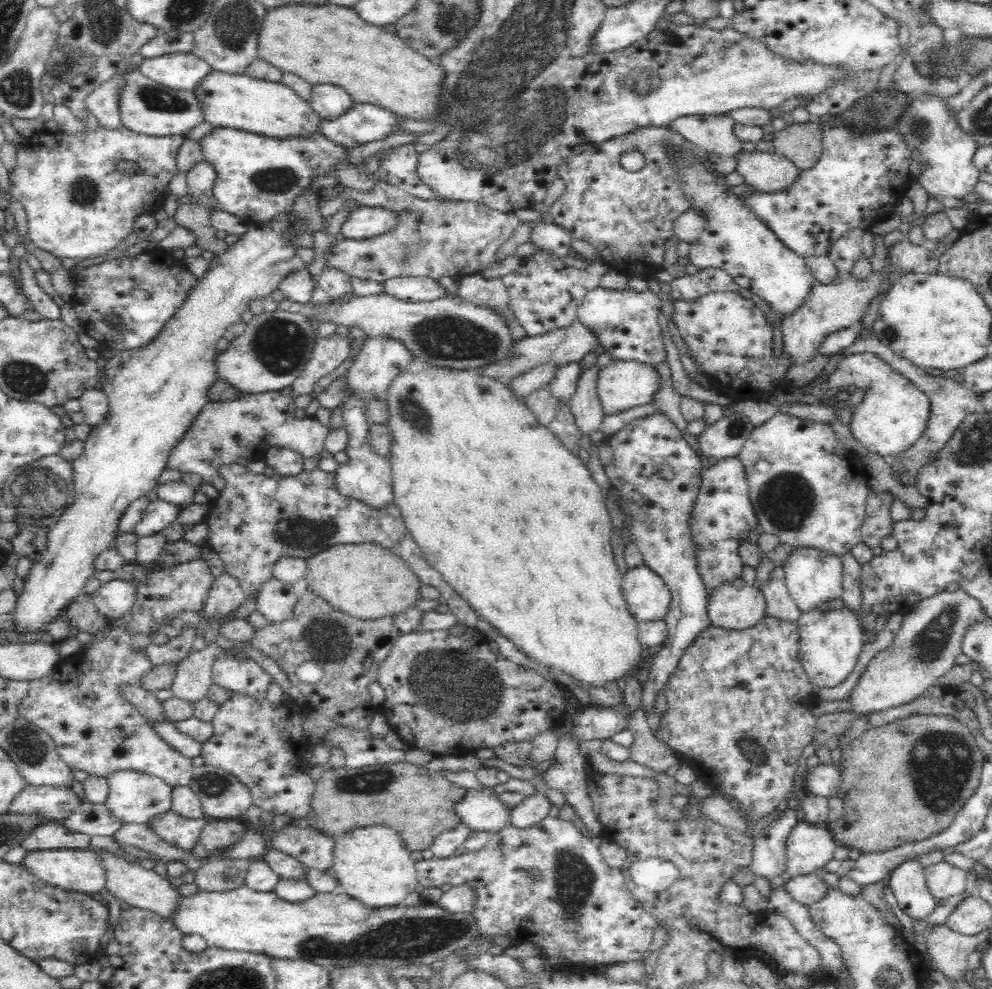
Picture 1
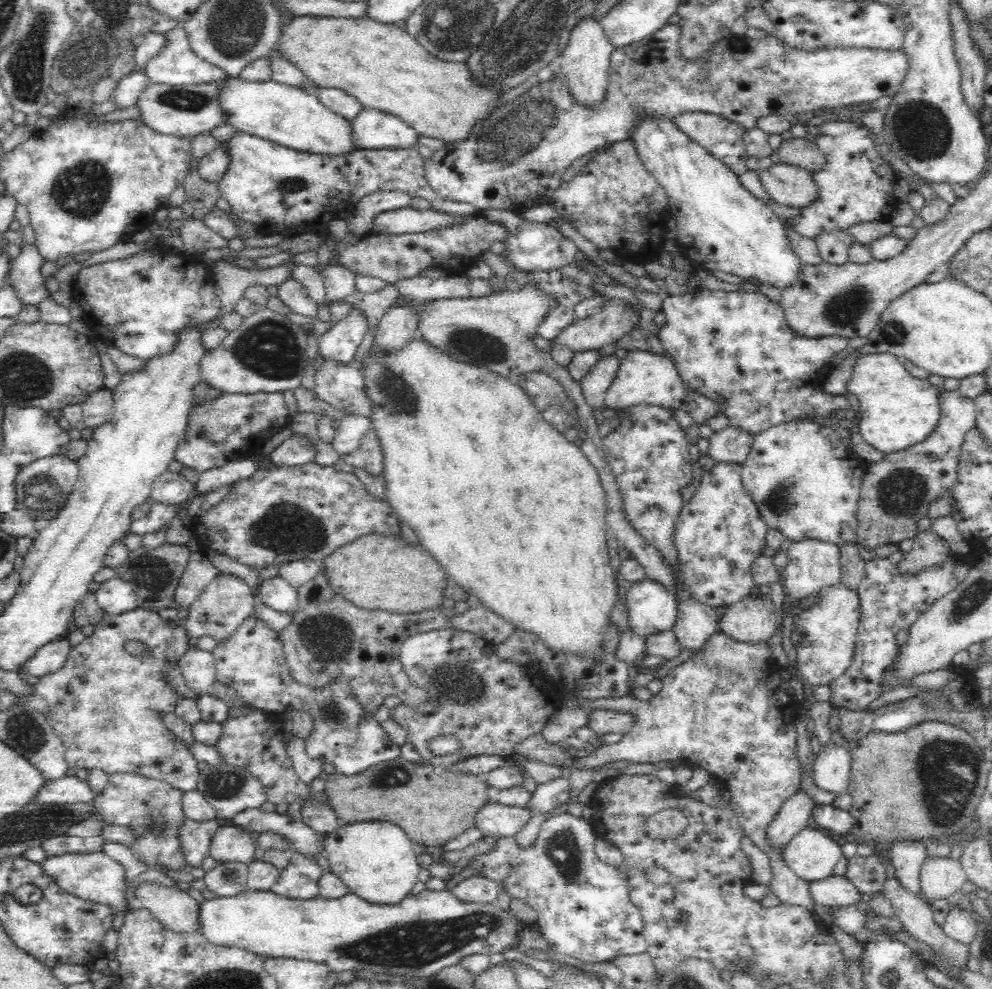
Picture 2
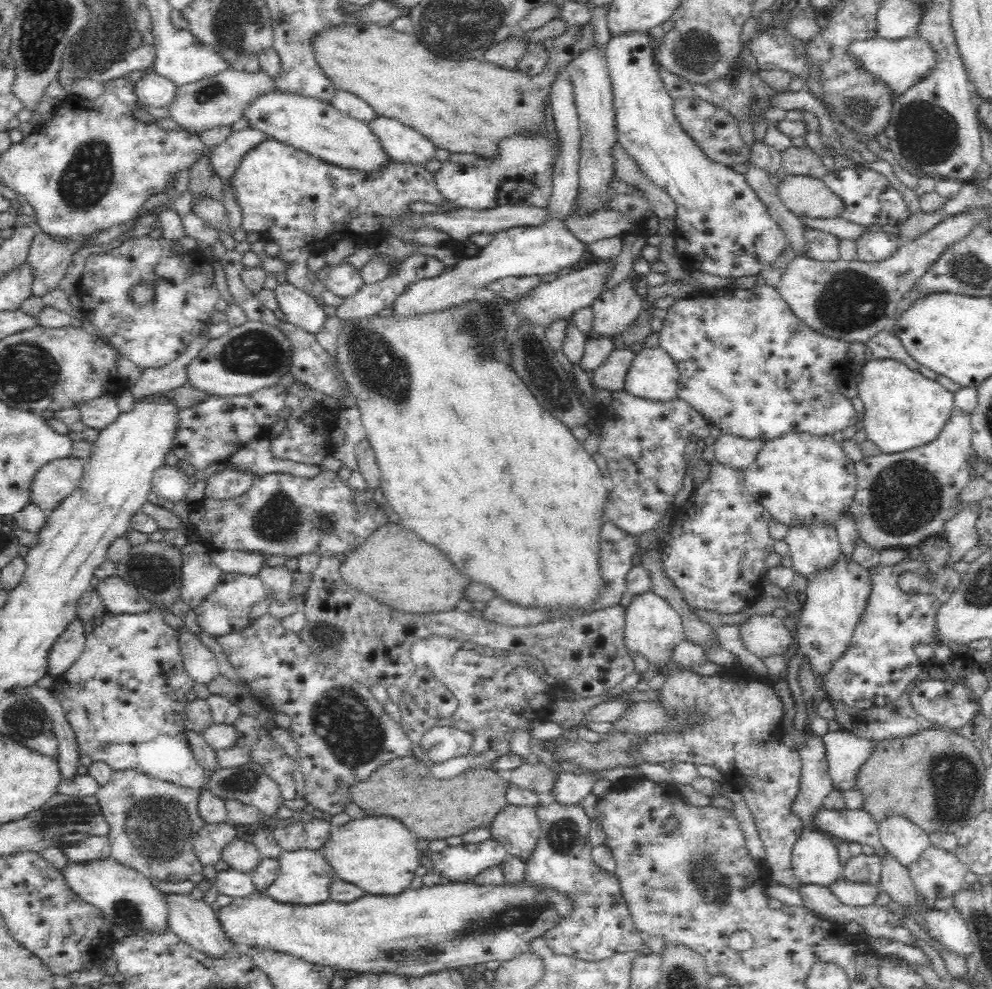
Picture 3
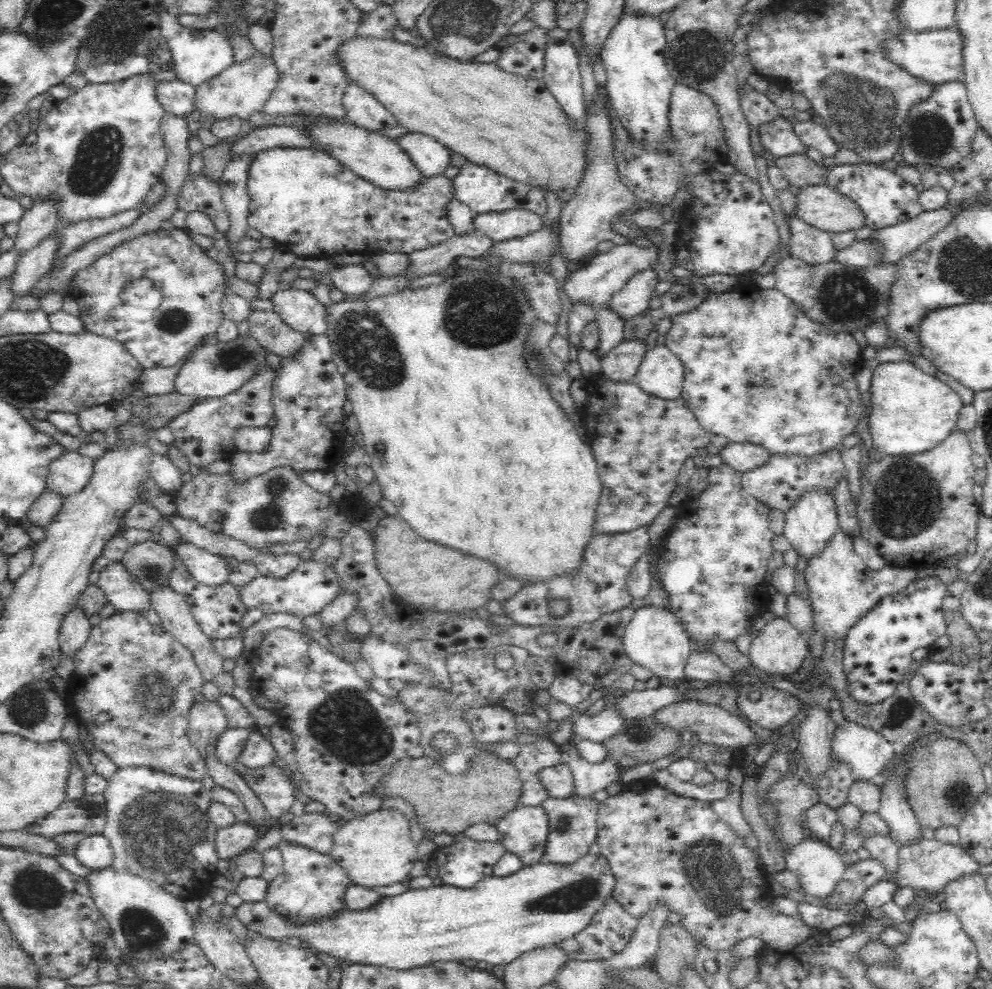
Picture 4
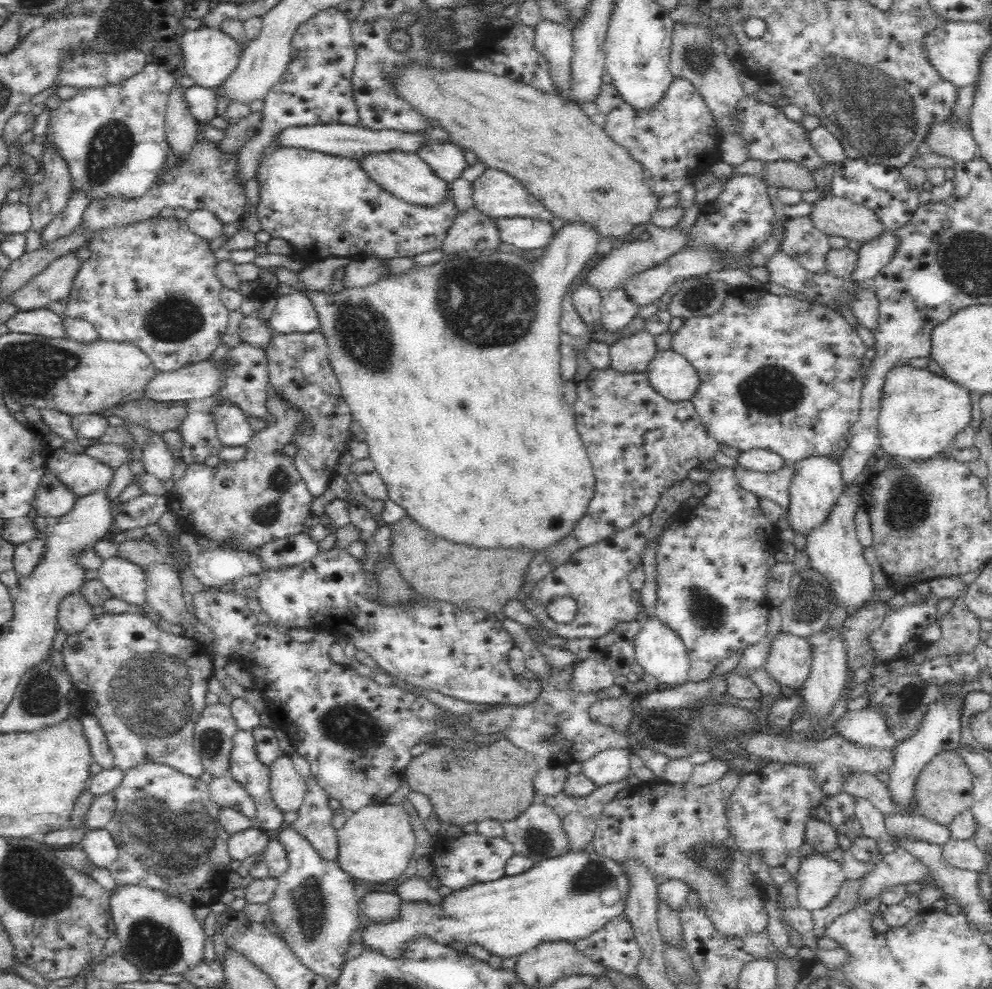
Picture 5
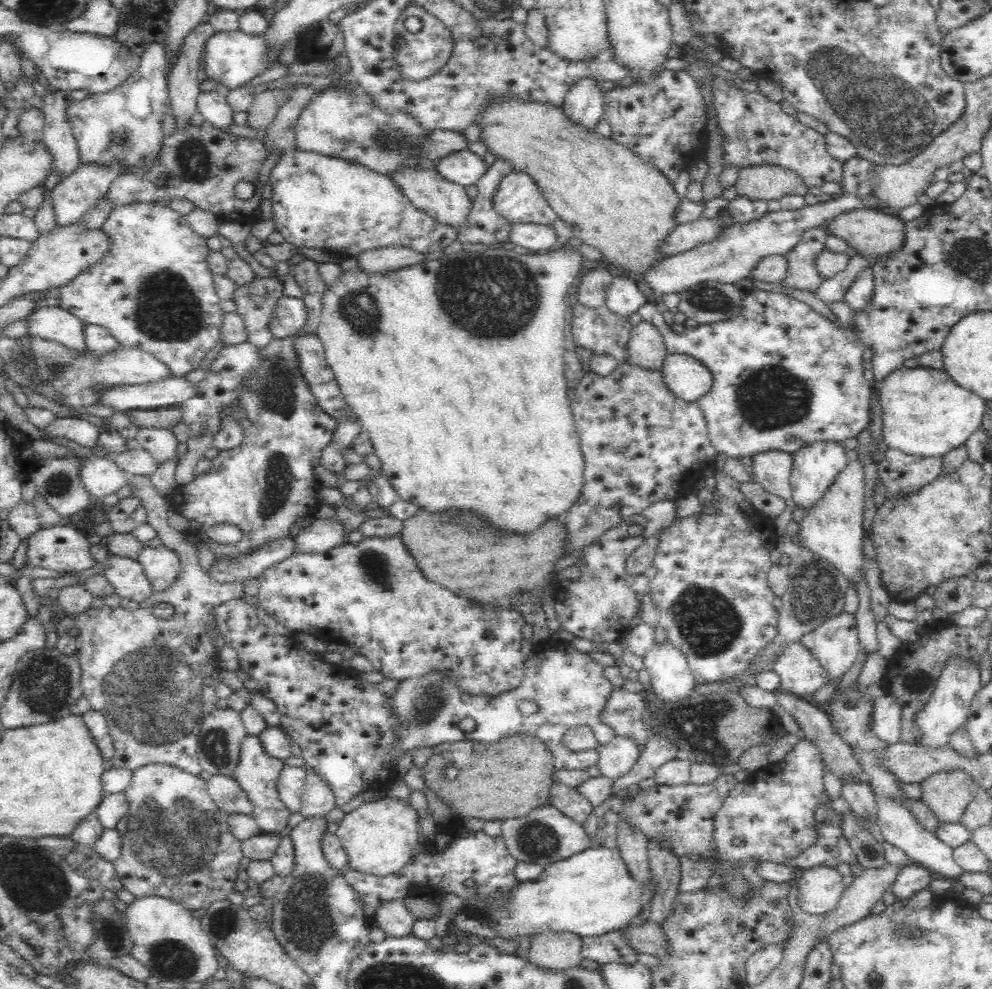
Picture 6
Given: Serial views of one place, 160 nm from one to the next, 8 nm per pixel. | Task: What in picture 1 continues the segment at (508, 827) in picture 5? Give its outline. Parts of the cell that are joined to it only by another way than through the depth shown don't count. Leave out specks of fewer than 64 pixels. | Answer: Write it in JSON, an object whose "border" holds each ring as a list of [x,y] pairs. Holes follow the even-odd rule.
{"border":[[[493,787],[466,790],[466,798],[455,804],[455,815],[471,831],[496,833],[510,826],[511,810],[498,801]]]}

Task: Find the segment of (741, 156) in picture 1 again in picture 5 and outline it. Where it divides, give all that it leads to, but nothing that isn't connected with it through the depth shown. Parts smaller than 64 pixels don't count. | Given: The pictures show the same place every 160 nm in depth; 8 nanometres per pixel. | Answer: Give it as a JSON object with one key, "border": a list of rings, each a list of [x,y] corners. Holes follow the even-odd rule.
{"border":[[[834,195],[816,200],[810,216],[814,219],[814,226],[824,234],[858,240],[861,244],[872,242],[890,231],[886,230],[876,211]]]}

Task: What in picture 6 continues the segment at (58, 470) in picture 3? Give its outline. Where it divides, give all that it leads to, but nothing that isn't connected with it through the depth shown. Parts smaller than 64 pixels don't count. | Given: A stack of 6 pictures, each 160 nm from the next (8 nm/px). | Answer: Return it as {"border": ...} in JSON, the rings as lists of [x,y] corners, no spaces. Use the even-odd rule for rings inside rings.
{"border":[[[90,456],[85,458],[82,474],[82,483],[90,491],[95,503],[108,494],[116,494],[124,488],[130,477],[112,459]]]}

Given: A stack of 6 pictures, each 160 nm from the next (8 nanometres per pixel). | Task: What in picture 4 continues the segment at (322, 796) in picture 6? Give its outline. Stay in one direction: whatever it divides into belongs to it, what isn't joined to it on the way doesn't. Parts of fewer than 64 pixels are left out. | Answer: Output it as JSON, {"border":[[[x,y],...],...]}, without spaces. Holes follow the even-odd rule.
{"border":[[[306,812],[280,826],[282,840],[306,846],[318,853],[329,854],[333,848],[333,835],[337,830],[335,823],[336,818],[326,812]]]}

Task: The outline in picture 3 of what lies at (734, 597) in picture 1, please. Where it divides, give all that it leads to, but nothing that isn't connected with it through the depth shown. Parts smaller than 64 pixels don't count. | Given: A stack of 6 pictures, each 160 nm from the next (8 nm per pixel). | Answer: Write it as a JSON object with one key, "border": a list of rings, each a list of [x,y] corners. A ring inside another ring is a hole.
{"border":[[[776,610],[770,614],[752,615],[740,624],[740,638],[747,650],[756,658],[791,654],[797,645],[792,630],[786,626],[788,611]]]}

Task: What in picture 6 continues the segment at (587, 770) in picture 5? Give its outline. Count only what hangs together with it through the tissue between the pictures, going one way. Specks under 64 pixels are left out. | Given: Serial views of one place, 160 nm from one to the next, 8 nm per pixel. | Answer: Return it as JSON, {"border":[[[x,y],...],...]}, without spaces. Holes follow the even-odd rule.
{"border":[[[616,735],[606,746],[598,746],[598,768],[602,775],[617,779],[628,774],[642,752],[640,743],[630,735]]]}

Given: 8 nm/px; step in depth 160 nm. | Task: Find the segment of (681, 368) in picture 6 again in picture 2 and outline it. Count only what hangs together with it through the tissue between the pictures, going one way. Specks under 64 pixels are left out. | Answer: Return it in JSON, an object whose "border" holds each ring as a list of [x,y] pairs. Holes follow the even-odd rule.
{"border":[[[642,350],[630,351],[621,359],[615,380],[605,395],[605,406],[611,409],[621,409],[634,405],[648,403],[648,405],[670,407],[686,410],[696,424],[702,424],[719,412],[719,406],[700,395],[686,393],[686,386],[680,373],[670,358],[665,355],[651,354]]]}

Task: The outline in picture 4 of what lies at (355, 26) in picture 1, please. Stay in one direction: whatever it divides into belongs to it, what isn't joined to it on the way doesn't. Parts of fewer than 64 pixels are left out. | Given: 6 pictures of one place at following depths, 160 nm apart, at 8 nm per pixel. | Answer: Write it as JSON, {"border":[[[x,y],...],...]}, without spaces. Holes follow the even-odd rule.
{"border":[[[356,36],[354,40],[348,40],[348,42],[340,48],[340,52],[340,57],[342,57],[344,67],[346,67],[348,80],[358,81],[362,83],[368,91],[372,91],[372,93],[390,109],[391,114],[394,114],[394,116],[398,118],[400,127],[404,127],[412,133],[420,133],[434,137],[452,152],[464,156],[467,161],[480,166],[486,166],[486,168],[494,170],[494,172],[498,172],[498,174],[511,178],[516,182],[536,186],[540,190],[544,190],[544,192],[552,192],[552,194],[558,198],[558,202],[570,202],[570,200],[578,194],[578,188],[580,188],[580,184],[584,182],[584,177],[582,176],[584,176],[586,170],[588,170],[586,152],[588,152],[588,144],[590,144],[590,133],[588,133],[588,129],[586,129],[586,122],[575,122],[565,110],[562,110],[556,97],[545,87],[543,79],[532,80],[531,78],[508,74],[502,72],[494,63],[460,60],[429,50],[426,47],[416,47],[416,45],[396,40],[377,40],[377,38],[358,38]]]}

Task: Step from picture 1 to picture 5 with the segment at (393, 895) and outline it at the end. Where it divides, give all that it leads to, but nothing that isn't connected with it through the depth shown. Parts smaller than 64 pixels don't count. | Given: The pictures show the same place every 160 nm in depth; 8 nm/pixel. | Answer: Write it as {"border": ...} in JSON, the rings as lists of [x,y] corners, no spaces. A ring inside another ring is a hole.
{"border":[[[380,803],[347,814],[346,824],[337,831],[338,864],[351,878],[388,882],[407,869],[415,850],[414,830],[402,805]]]}

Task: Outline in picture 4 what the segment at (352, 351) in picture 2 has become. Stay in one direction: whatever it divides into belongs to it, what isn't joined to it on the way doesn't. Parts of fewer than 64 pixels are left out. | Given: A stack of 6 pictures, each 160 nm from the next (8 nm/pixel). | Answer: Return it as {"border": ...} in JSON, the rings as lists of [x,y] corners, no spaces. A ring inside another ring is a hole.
{"border":[[[476,228],[464,234],[455,233],[440,244],[408,254],[410,266],[408,266],[407,273],[415,277],[443,273],[455,258],[482,257],[494,244],[496,244],[494,239]]]}

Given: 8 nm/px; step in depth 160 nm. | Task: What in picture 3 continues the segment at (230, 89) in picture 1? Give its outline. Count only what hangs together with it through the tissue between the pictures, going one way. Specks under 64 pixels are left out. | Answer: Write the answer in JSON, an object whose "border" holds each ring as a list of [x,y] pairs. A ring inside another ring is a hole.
{"border":[[[274,90],[270,94],[260,96],[244,114],[244,119],[250,127],[260,129],[278,141],[346,170],[376,174],[393,162],[370,125],[349,118],[336,110],[332,104],[320,102],[315,98]]]}

